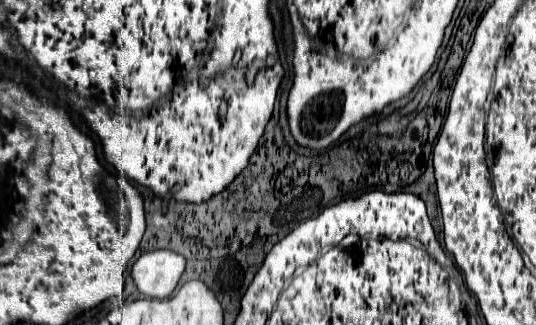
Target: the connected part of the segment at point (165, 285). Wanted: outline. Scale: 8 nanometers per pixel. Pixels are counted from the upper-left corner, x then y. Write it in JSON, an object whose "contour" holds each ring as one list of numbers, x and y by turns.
{"contour":[[171,250,145,252,131,266,137,290,151,298,167,298,185,270,185,258]]}

